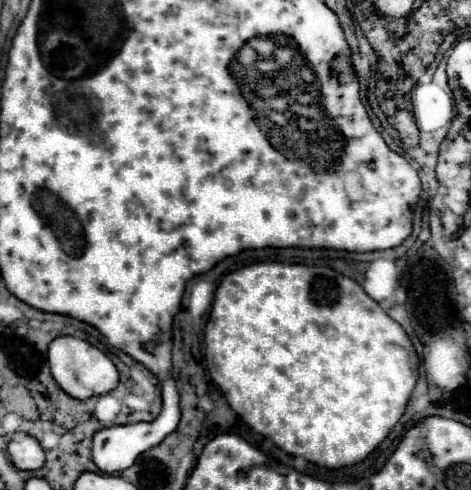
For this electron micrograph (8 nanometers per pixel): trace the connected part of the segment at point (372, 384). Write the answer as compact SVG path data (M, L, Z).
M255 263L235 273L229 273L215 291L213 309L205 327L205 363L207 363L207 371L211 373L211 379L225 393L225 399L229 401L233 411L251 429L271 439L285 453L295 457L305 457L307 461L325 469L351 467L367 459L367 455L377 449L377 445L389 435L389 431L403 417L407 401L419 379L419 357L403 327L397 321L393 321L379 307L379 303L375 303L363 291L363 287L357 285L353 279L339 275L329 267L315 267L315 265L309 267L309 265L287 265L287 263Z

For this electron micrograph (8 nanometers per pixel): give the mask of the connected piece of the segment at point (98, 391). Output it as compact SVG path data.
M57 337L49 345L49 367L51 375L57 381L57 385L75 399L89 399L93 395L105 395L111 393L119 383L119 373L113 361L101 353L97 347L89 345L83 339L77 337Z

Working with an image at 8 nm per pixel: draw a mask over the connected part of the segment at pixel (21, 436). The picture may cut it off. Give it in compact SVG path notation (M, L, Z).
M17 433L11 439L7 453L11 455L13 465L21 471L37 471L45 463L45 451L41 449L39 441L25 433Z

